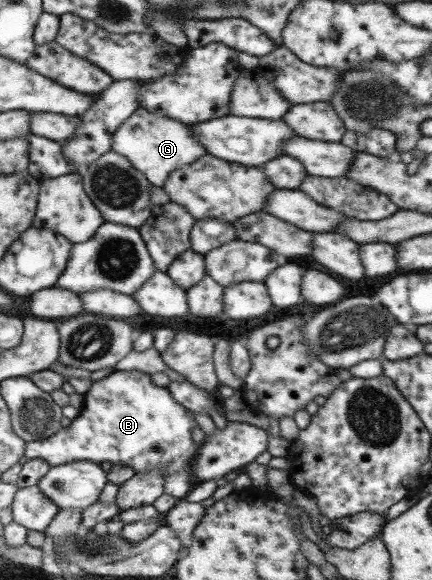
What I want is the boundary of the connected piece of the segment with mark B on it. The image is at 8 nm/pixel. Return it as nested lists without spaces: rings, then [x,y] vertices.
[[[115,371],[91,385],[84,394],[79,415],[65,431],[42,441],[27,442],[25,456],[28,460],[42,458],[52,466],[91,460],[124,464],[136,473],[158,469],[164,474],[165,494],[181,500],[192,486],[194,426],[196,422],[188,409],[178,404],[169,389],[154,386],[151,374]]]

